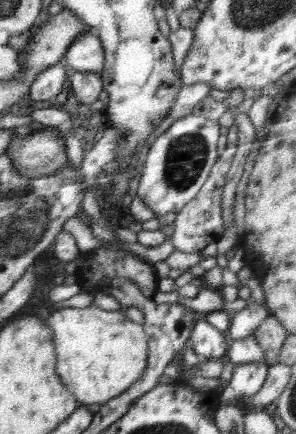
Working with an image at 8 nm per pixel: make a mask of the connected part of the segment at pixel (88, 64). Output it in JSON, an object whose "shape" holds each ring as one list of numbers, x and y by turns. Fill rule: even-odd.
{"shape":[[87,32,66,51,69,65,77,72,101,74,105,65,104,49,101,40,93,33]]}

